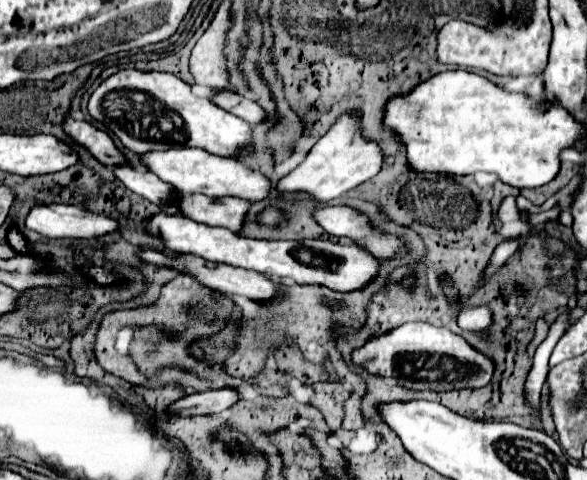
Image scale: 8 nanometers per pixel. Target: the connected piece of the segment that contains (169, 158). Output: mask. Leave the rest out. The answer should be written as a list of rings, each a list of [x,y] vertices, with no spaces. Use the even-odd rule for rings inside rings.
[[[181,147],[181,149],[169,149],[169,151],[149,151],[141,155],[141,163],[179,193],[203,193],[207,197],[231,195],[247,201],[261,201],[269,193],[267,177],[243,167],[235,159],[211,155],[203,149]]]

